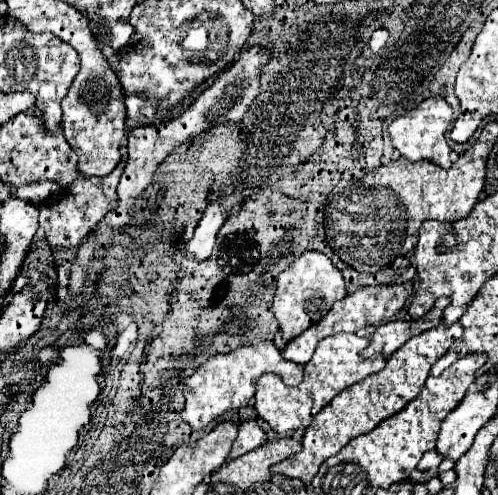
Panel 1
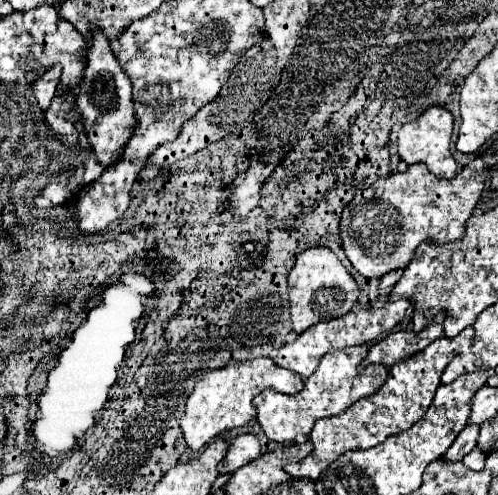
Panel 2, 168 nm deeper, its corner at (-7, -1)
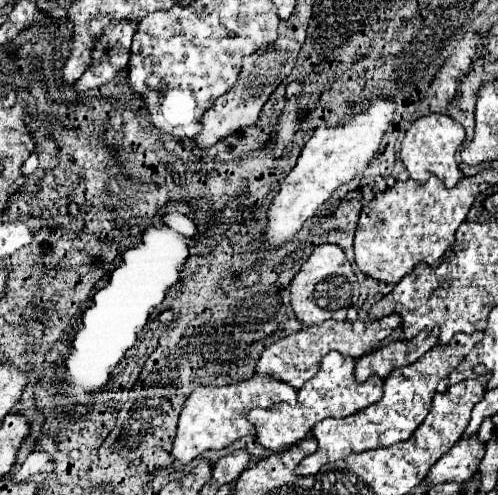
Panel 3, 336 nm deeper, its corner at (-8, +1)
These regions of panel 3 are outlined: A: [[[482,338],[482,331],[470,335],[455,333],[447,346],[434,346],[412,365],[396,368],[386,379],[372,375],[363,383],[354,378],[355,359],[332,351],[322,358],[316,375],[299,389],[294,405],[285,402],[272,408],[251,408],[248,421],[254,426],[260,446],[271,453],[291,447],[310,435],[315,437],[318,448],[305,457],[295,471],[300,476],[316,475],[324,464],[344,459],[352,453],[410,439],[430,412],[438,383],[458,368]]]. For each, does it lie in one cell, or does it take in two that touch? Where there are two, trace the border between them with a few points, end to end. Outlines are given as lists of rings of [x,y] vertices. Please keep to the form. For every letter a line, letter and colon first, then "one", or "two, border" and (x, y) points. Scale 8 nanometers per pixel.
A: two, border (383, 379), (382, 394), (378, 400), (348, 416), (323, 418), (312, 428), (311, 434)

